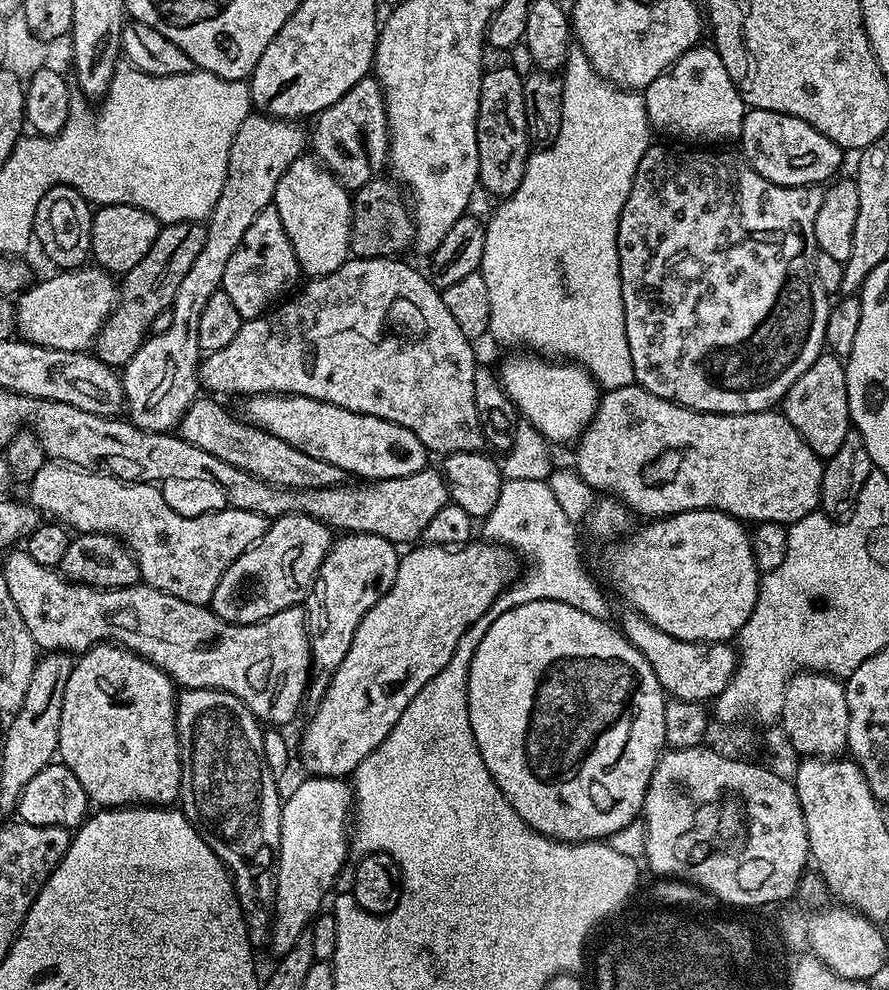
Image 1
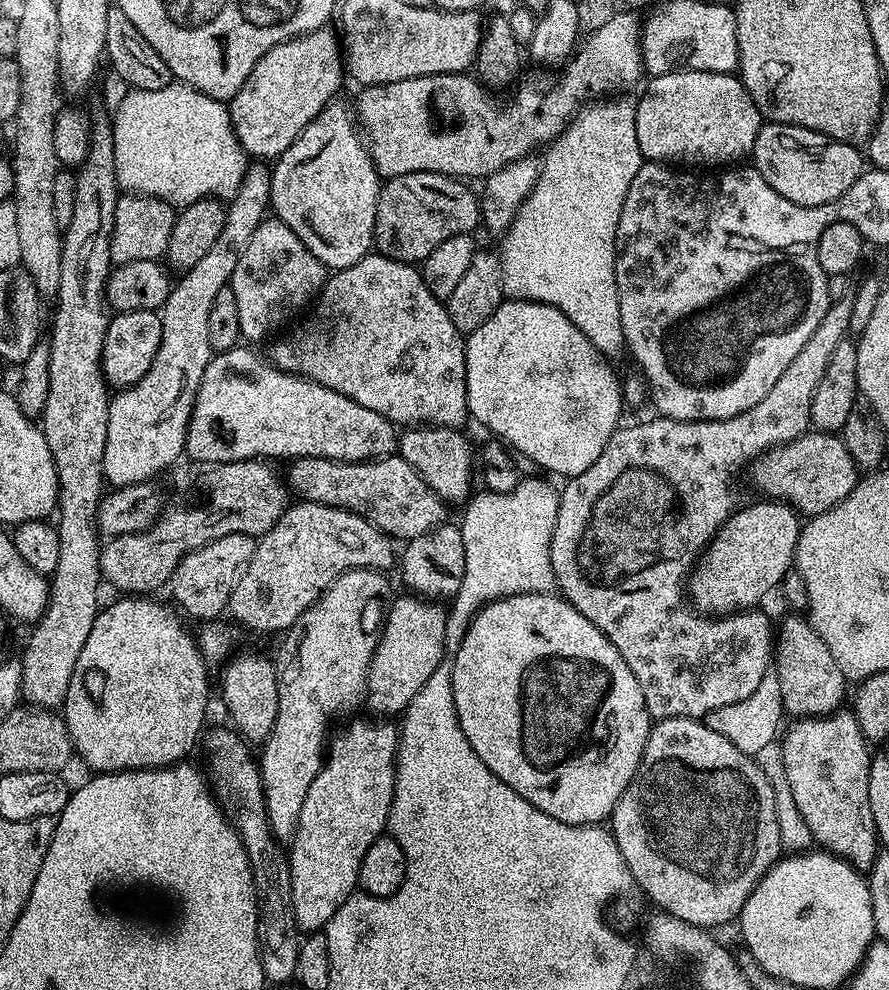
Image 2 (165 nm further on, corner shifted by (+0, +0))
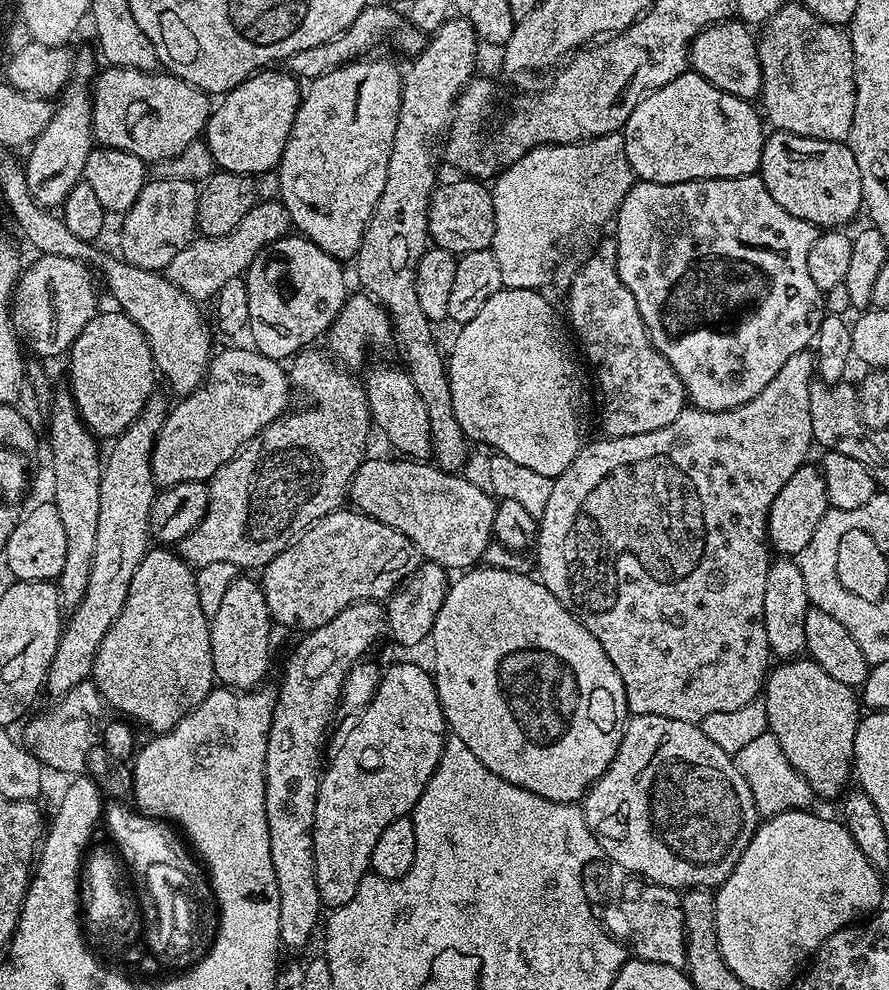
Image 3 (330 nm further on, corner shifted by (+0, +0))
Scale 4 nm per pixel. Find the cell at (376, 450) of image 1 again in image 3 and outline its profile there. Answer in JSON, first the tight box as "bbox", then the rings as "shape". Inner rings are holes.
{"bbox":[152,347,294,489],"shape":[[[247,347],[248,348],[224,348],[221,352],[219,349],[219,351],[213,355],[212,359],[208,361],[208,370],[204,373],[204,380],[201,384],[199,384],[194,391],[188,393],[187,396],[177,399],[175,401],[177,404],[173,403],[171,407],[169,407],[168,415],[164,418],[164,425],[161,426],[158,438],[152,447],[152,478],[161,489],[169,488],[182,482],[190,482],[191,480],[202,480],[205,482],[211,480],[212,475],[226,462],[230,462],[236,456],[236,453],[239,452],[244,445],[252,441],[266,425],[270,422],[274,422],[277,418],[285,415],[285,413],[289,411],[288,395],[294,392],[294,388],[290,383],[289,373],[286,371],[286,368],[284,368],[285,365],[279,360],[266,358],[262,353],[257,352],[255,347]]]}

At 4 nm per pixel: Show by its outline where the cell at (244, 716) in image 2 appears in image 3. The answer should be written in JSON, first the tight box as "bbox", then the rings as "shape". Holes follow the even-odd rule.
{"bbox":[208,578,274,690],"shape":[[[237,578],[234,582],[230,582],[230,586],[226,589],[226,594],[222,597],[222,602],[218,606],[218,614],[210,617],[208,629],[210,630],[210,654],[212,655],[212,675],[223,687],[233,690],[255,690],[265,683],[264,675],[268,672],[268,651],[272,648],[272,640],[268,635],[274,629],[274,621],[272,615],[268,613],[268,607],[264,601],[264,592],[260,589],[259,583],[255,579],[244,580],[244,578]]]}

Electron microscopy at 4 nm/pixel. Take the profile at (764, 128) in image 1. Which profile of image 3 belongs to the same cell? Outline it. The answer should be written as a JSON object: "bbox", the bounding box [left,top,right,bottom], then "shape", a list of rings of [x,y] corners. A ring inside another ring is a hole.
{"bbox":[758,131,862,230],"shape":[[[773,131],[764,141],[758,175],[766,190],[770,190],[770,198],[782,210],[816,225],[817,229],[836,230],[861,215],[862,178],[847,143]]]}

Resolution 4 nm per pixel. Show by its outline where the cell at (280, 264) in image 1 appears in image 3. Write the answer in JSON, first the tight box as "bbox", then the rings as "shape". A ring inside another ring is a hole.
{"bbox":[247,234,346,362],"shape":[[[289,234],[270,242],[258,253],[247,270],[248,297],[250,298],[250,318],[247,335],[252,335],[251,343],[257,352],[266,358],[281,362],[295,357],[296,353],[307,349],[311,340],[327,333],[328,327],[340,313],[346,299],[344,292],[345,265],[336,257],[326,254],[313,240],[299,234]]]}

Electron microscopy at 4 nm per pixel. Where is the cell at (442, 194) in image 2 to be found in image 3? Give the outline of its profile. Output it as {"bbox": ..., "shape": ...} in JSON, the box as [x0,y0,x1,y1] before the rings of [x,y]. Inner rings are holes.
{"bbox":[428,178,494,257],"shape":[[[460,178],[453,184],[441,183],[432,192],[428,203],[428,238],[435,247],[456,253],[457,257],[465,256],[474,250],[489,250],[494,238],[494,198],[491,187],[476,178]]]}

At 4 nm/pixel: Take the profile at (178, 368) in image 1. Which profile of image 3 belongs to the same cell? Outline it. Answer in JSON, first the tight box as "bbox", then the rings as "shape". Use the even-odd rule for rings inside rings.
{"bbox":[46,394,170,698],"shape":[[[153,394],[134,422],[121,436],[111,441],[112,453],[107,453],[100,474],[98,490],[98,530],[94,534],[94,558],[90,566],[90,580],[86,582],[86,594],[82,602],[71,609],[63,625],[58,650],[50,662],[46,692],[52,698],[65,696],[74,686],[92,675],[94,658],[106,630],[118,618],[130,590],[130,578],[150,548],[148,518],[153,499],[158,491],[152,478],[152,447],[158,438],[170,404],[160,394]]]}

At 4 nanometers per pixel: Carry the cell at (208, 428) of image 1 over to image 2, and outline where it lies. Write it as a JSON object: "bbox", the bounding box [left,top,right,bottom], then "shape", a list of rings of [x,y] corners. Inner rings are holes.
{"bbox":[286,454,446,542],"shape":[[[398,454],[379,460],[327,460],[302,456],[287,465],[286,484],[301,501],[325,504],[358,514],[391,536],[393,541],[407,542],[445,523],[446,502]]]}

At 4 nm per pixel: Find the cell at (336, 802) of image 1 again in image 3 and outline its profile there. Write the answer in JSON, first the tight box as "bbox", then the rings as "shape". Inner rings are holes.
{"bbox":[312,664,446,910],"shape":[[[392,664],[380,680],[372,701],[356,720],[356,725],[344,736],[336,748],[332,761],[327,761],[320,777],[320,789],[314,806],[312,845],[314,846],[314,870],[318,882],[320,903],[325,909],[335,910],[346,906],[354,894],[358,894],[358,882],[369,875],[370,854],[378,837],[390,822],[409,815],[422,798],[426,782],[434,774],[442,758],[446,725],[438,702],[433,673],[420,664]]]}

